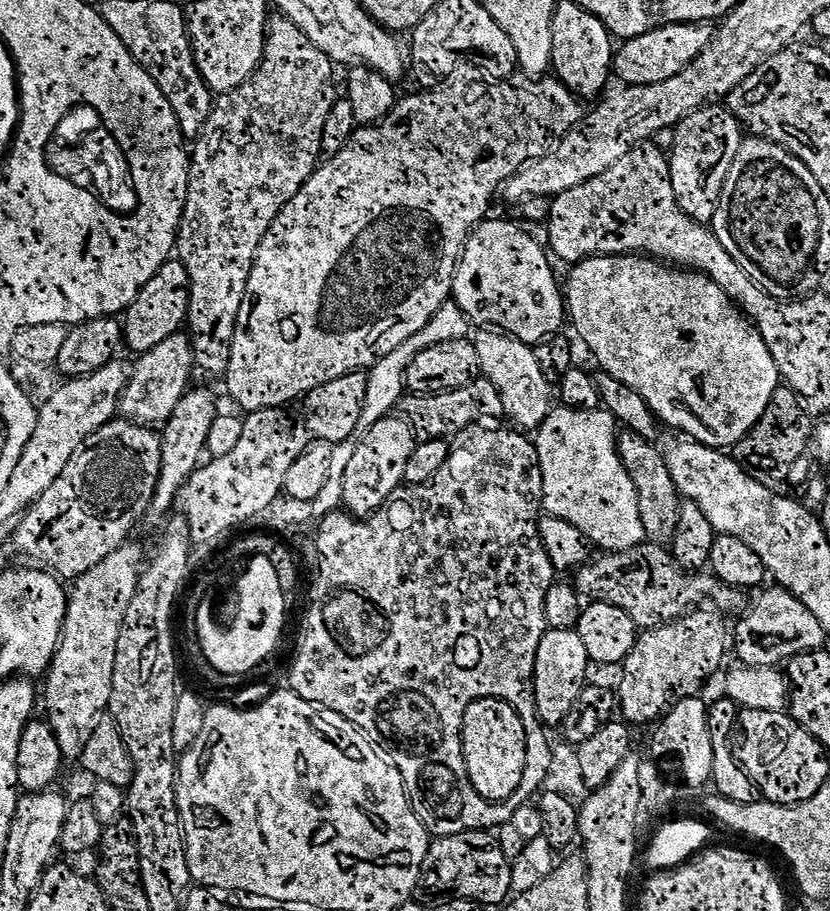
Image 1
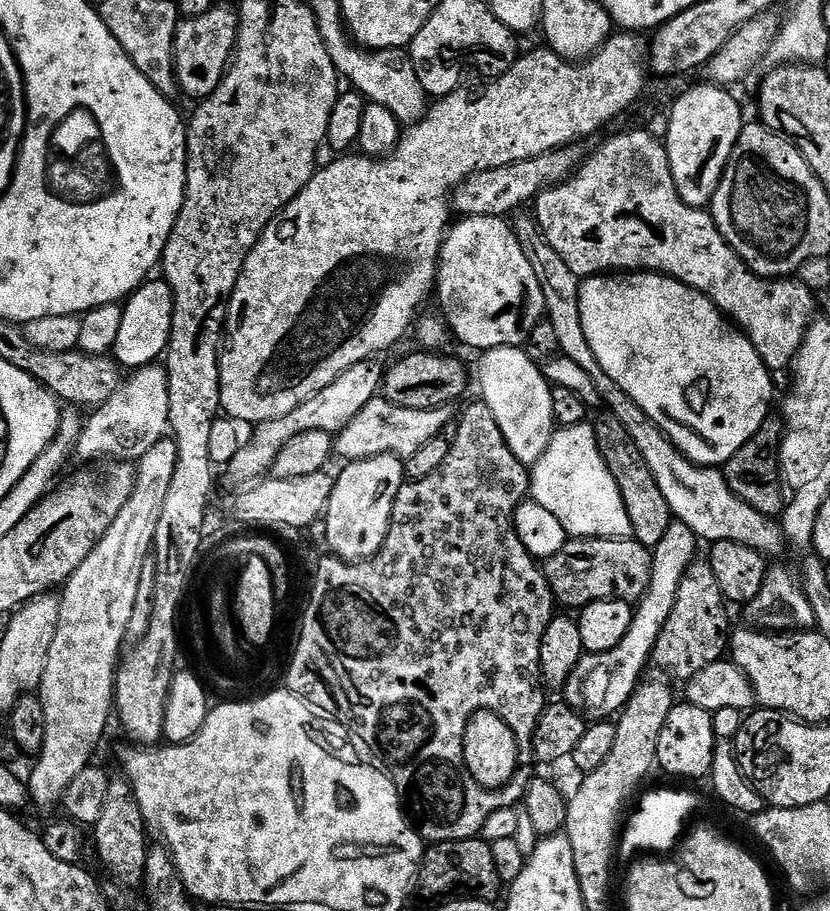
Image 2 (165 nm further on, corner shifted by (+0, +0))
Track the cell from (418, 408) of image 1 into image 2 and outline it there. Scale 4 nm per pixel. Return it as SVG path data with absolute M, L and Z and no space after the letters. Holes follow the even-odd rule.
M386 398L371 400L350 422L334 436L334 452L344 462L369 460L375 456L399 456L410 458L430 438L441 435L452 416L453 409L442 408L404 408L401 404L390 402Z

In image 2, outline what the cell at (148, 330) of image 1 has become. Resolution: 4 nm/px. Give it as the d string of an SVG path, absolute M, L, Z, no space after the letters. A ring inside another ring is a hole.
M163 278L149 279L127 297L122 314L122 326L118 330L114 349L116 360L125 369L146 368L149 364L157 363L167 353L175 305L172 287Z

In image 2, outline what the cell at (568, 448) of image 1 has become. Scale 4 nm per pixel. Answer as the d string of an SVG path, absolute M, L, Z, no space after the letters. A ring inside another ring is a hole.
M591 423L575 424L569 428L561 427L549 441L547 451L535 461L530 472L530 492L535 503L543 511L553 512L564 524L569 537L577 536L615 536L628 538L633 535L630 514L624 505L624 499L620 493L620 487L611 469L608 467L608 459L600 448L596 437L595 427Z

